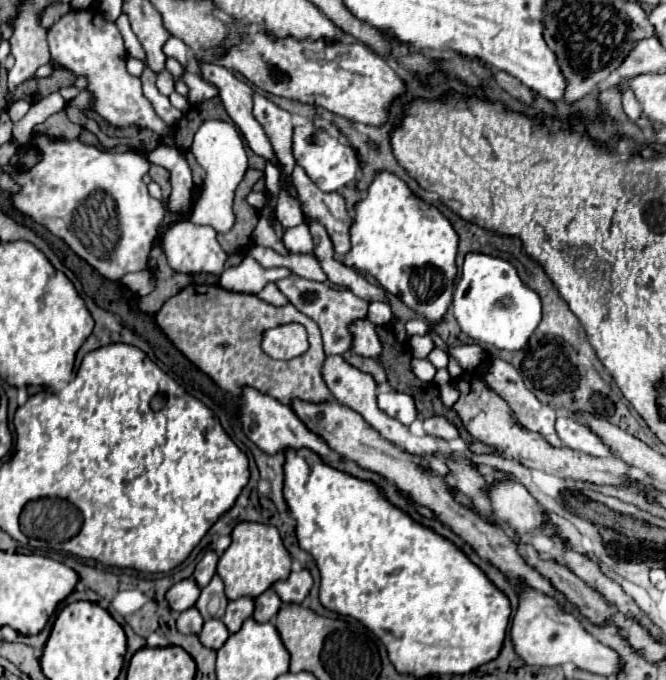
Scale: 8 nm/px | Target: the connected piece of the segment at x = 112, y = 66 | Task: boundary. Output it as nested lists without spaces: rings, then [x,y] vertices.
[[[100,10],[68,12],[48,30],[48,44],[52,60],[70,70],[74,76],[84,76],[92,92],[104,92],[104,96],[92,96],[92,108],[112,126],[142,126],[160,136],[172,128],[162,124],[156,116],[150,100],[142,94],[140,78],[130,76],[126,70],[124,38],[114,22],[108,22]]]

